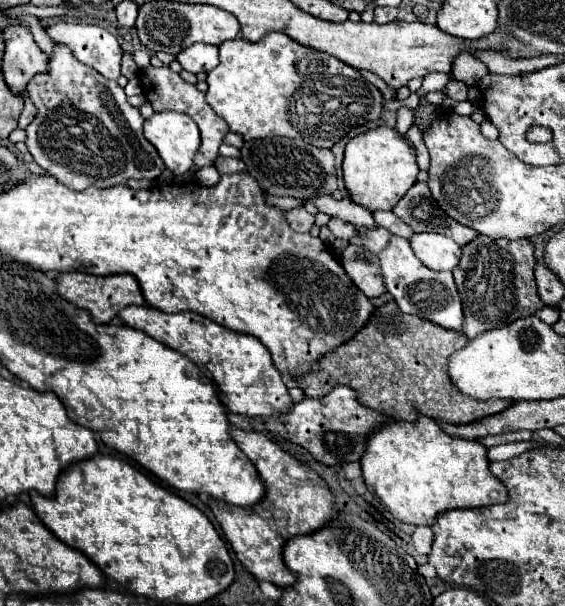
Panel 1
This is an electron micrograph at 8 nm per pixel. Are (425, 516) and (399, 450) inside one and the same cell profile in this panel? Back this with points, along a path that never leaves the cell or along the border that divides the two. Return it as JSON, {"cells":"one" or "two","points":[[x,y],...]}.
{"cells":"one","points":[[409,483]]}

